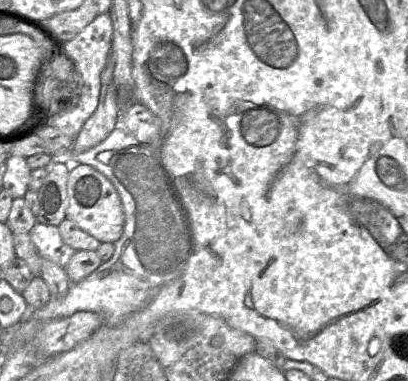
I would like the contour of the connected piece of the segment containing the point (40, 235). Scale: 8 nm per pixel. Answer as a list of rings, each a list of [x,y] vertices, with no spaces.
[[[36,222],[28,234],[39,255],[62,268],[67,265],[76,252],[63,242],[57,226]]]

